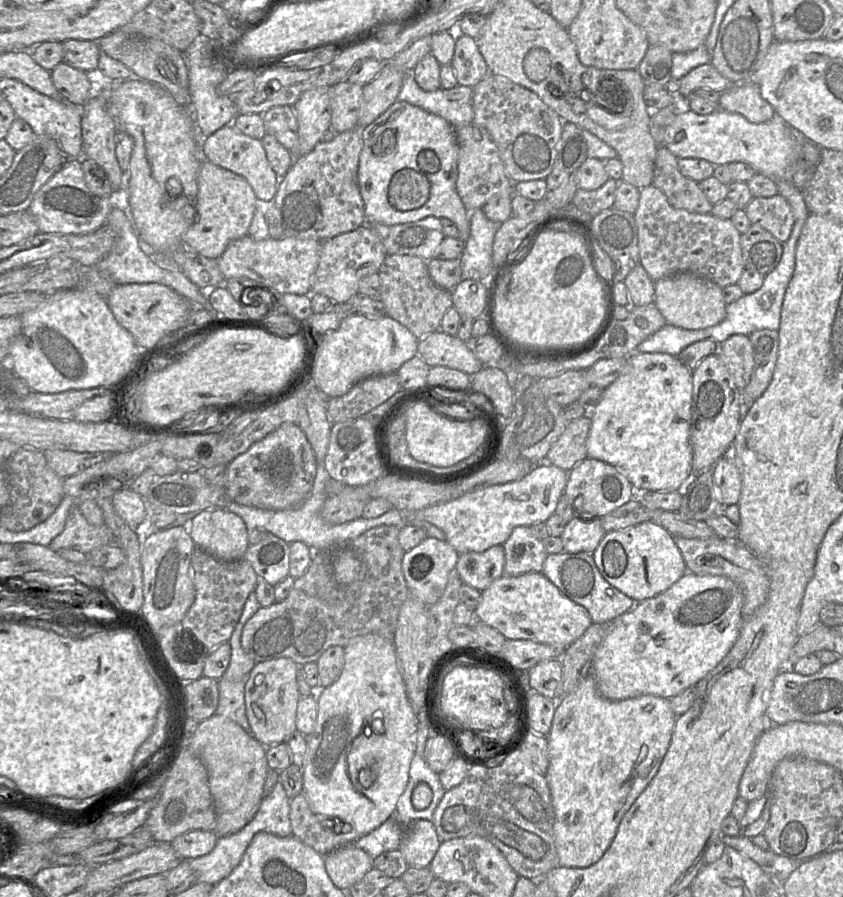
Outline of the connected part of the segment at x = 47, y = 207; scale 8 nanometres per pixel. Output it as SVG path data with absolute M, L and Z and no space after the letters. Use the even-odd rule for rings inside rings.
M67 160L64 166L35 194L28 211L37 222L39 233L82 235L104 225L114 204L113 191L109 197L101 197L88 189L81 160Z

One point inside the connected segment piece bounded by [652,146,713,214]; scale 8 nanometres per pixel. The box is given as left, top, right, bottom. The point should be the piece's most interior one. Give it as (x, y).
(681, 192)

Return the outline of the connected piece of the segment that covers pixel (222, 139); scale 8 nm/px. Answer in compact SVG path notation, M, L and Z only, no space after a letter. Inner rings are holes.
M232 124L226 125L203 139L202 159L242 176L251 185L257 199L274 199L280 177L272 169L262 142L239 132Z

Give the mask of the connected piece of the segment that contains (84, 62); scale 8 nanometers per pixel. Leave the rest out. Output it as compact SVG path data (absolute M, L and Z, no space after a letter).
M70 39L62 42L63 62L84 72L98 68L100 47L95 41Z

